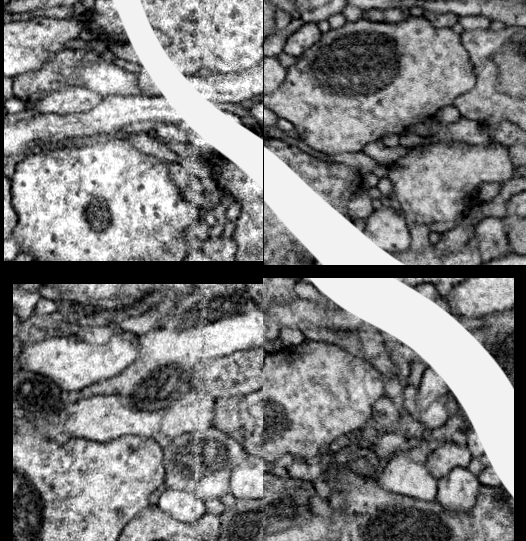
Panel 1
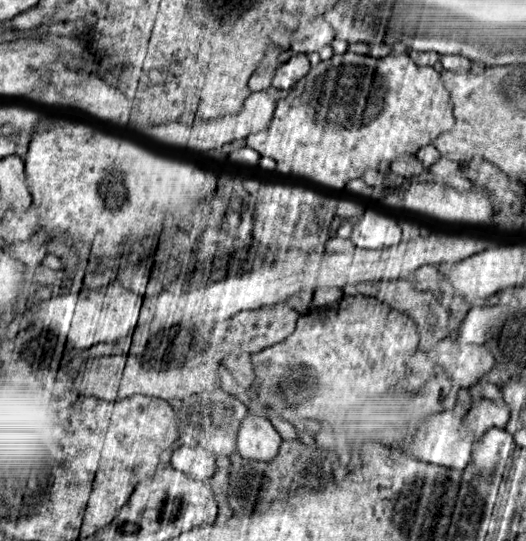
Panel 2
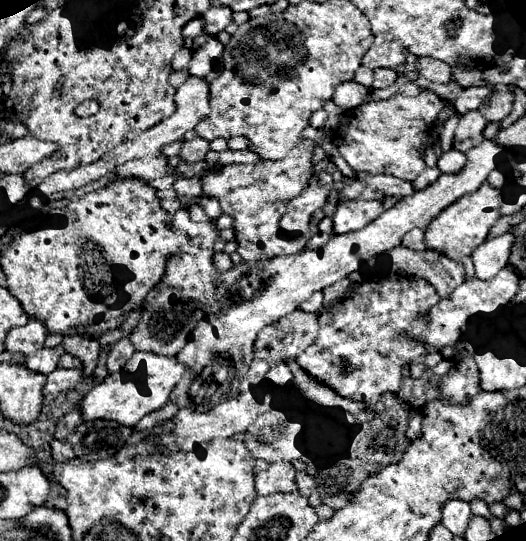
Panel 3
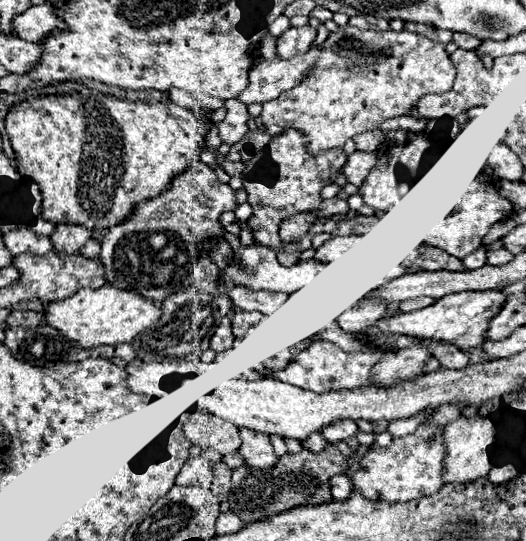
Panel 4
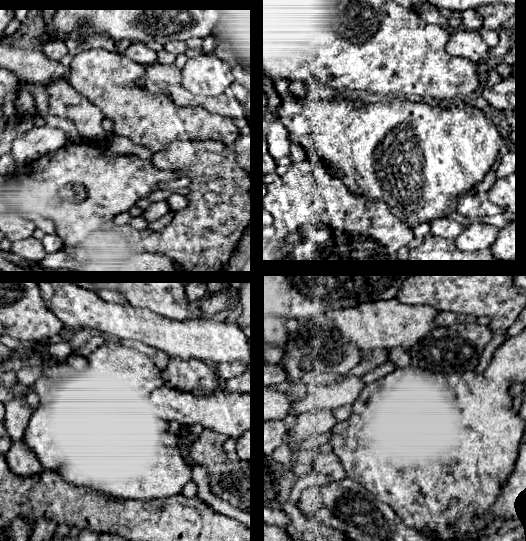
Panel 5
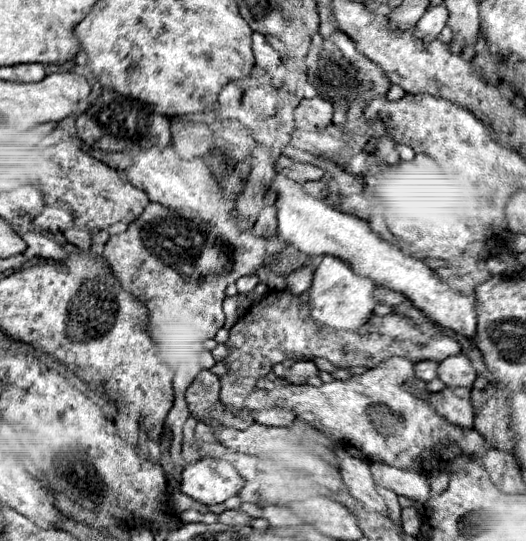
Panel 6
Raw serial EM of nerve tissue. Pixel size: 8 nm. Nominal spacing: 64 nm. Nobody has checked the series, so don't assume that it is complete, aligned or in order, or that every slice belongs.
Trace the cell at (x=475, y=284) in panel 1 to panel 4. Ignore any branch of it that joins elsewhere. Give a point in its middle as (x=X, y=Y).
(x=462, y=317)

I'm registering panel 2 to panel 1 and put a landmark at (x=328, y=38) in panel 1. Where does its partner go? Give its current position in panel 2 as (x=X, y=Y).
(x=317, y=70)

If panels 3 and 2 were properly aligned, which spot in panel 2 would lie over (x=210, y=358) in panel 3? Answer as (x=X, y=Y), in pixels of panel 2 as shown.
(x=182, y=318)

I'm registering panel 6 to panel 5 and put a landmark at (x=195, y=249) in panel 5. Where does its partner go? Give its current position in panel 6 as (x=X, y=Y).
(x=282, y=321)

